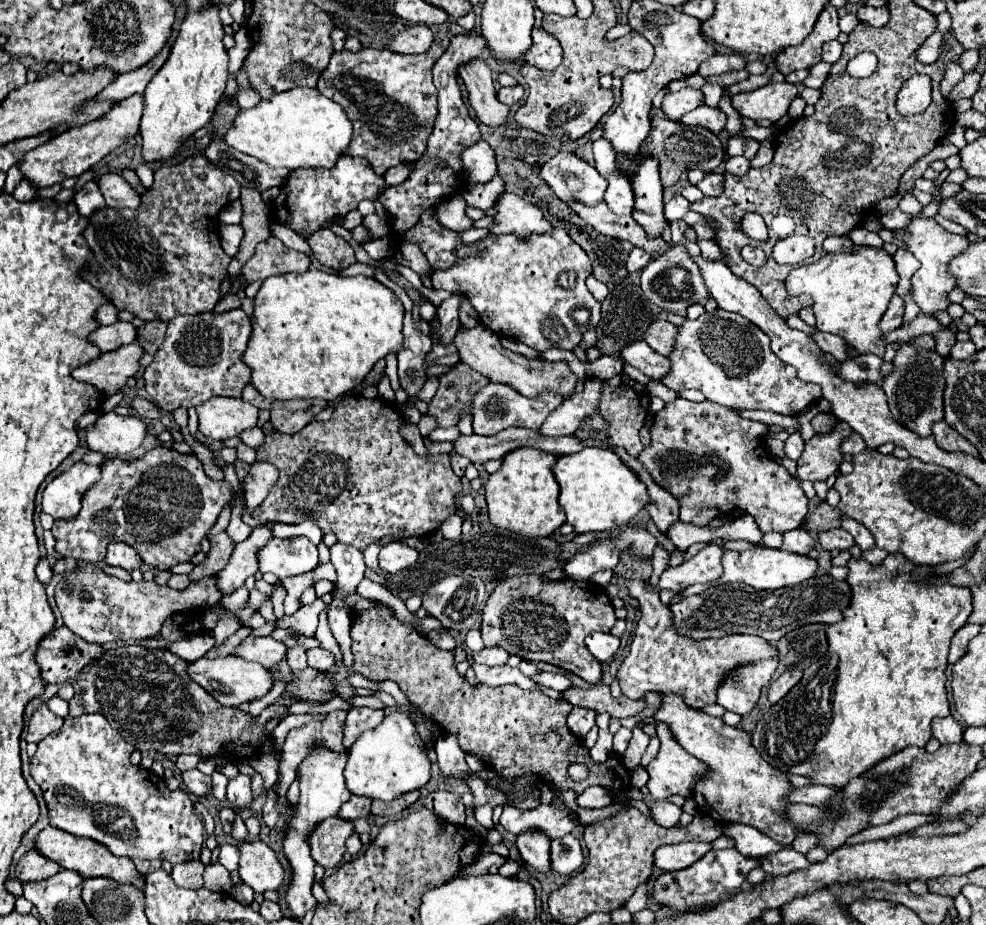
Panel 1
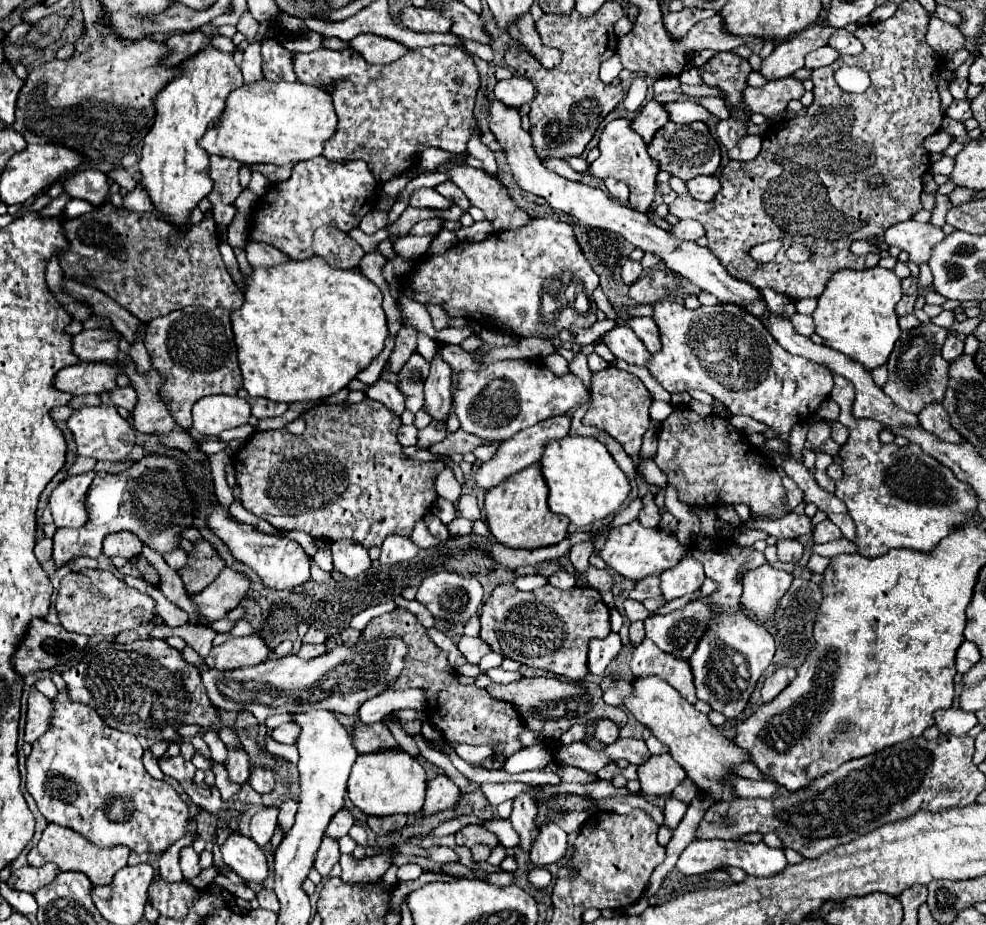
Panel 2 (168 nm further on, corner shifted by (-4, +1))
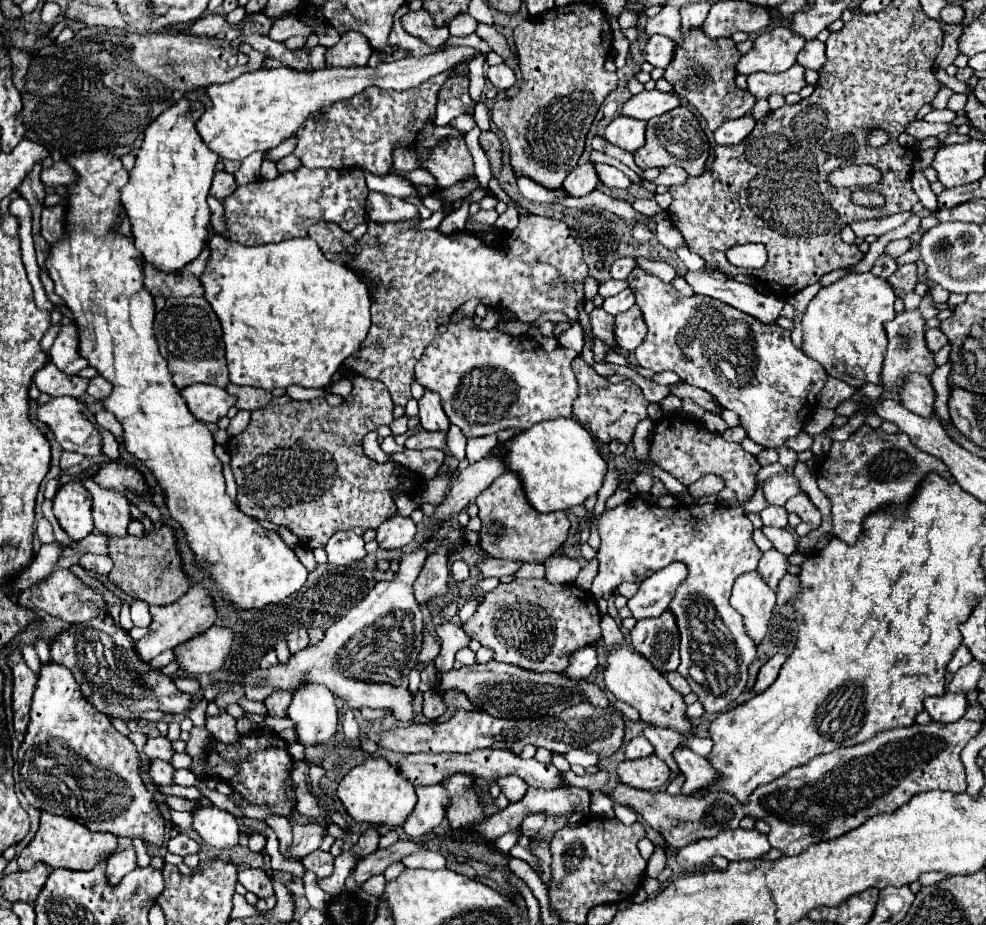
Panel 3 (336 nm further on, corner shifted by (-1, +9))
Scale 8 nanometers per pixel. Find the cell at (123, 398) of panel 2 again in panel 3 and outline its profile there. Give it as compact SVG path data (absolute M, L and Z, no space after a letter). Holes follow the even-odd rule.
M92 377L92 379L88 379L86 393L88 393L90 397L94 397L94 399L100 401L100 399L108 397L110 391L112 391L112 385L110 385L104 377Z

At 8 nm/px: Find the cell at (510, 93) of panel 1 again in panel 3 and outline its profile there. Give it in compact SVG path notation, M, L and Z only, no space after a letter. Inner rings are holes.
M500 63L496 67L490 67L486 77L490 79L490 83L500 89L500 91L506 91L508 87L512 87L516 83L516 77L514 77L514 71L506 65L506 63Z

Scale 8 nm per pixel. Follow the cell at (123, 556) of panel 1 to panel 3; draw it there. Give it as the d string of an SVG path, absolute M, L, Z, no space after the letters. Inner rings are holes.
M94 477L80 479L82 487L92 495L92 515L94 525L104 535L128 535L126 527L130 523L130 503L120 491L104 489L94 483Z

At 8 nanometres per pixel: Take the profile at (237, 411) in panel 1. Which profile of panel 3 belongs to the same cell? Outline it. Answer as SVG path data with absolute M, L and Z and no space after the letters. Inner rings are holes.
M190 385L182 389L182 397L188 403L192 415L202 423L216 423L226 417L228 409L236 403L236 397L228 395L218 385Z

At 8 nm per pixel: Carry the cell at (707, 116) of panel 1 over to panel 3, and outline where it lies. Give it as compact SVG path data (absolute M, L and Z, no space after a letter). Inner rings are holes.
M652 89L652 91L642 91L638 95L632 95L620 107L620 115L648 121L648 119L658 117L658 115L662 115L678 105L680 105L680 99L674 93L662 93L662 91Z

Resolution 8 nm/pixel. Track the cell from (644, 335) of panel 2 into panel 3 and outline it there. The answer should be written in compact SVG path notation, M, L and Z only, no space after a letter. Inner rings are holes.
M638 305L616 315L616 329L614 329L616 347L632 353L642 343L644 335L646 335L646 323L642 319L642 311L638 309Z

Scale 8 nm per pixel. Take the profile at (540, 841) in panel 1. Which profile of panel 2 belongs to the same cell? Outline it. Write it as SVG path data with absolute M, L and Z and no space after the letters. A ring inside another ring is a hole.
M521 793L513 799L513 813L511 823L515 831L519 833L519 847L529 853L529 847L533 845L533 839L537 839L541 825L537 823L537 803L529 795Z

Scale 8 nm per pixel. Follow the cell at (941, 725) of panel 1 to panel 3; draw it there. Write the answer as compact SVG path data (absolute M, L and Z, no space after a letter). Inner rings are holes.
M946 691L940 697L926 697L924 699L924 709L930 713L930 717L934 721L942 721L942 723L954 723L960 717L964 717L968 707L966 695L964 693L952 693Z

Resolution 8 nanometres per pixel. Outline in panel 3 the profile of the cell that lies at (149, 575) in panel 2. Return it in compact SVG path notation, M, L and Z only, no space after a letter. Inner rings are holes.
M168 525L144 529L142 537L126 535L122 539L114 539L114 535L110 535L108 557L114 561L114 567L108 573L108 581L120 587L132 599L142 599L150 605L168 605L188 591L188 577L180 569L174 533Z

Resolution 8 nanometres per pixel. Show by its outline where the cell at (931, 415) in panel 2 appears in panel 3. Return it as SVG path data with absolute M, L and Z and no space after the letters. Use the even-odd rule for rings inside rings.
M906 375L904 389L898 391L900 401L906 409L912 413L918 413L920 417L932 417L934 415L934 389L926 375Z

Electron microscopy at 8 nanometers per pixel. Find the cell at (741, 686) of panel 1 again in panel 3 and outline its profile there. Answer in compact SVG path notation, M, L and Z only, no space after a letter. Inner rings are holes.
M634 495L614 509L606 507L598 517L586 507L570 507L568 513L586 519L588 527L596 521L602 539L598 549L600 569L590 589L594 599L616 591L624 581L640 585L646 577L668 567L672 561L680 561L688 567L688 579L678 585L670 603L670 611L674 613L680 631L678 673L688 681L692 693L698 695L706 713L726 711L744 691L748 665L756 657L756 643L746 635L742 617L730 605L734 579L746 571L754 571L762 557L752 541L754 527L748 521L742 503L696 503L664 509ZM694 667L702 671L702 677L696 675Z

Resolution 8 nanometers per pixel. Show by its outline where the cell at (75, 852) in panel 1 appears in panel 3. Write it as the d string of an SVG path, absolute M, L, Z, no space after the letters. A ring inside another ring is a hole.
M42 811L40 829L36 831L34 839L22 849L16 861L22 871L32 869L32 865L38 861L46 863L52 869L62 867L72 871L90 871L100 857L110 857L114 849L116 849L116 837L112 833L92 833L90 829L86 829L86 825L74 819L66 819L66 817L58 817L58 815L50 815L48 811Z

